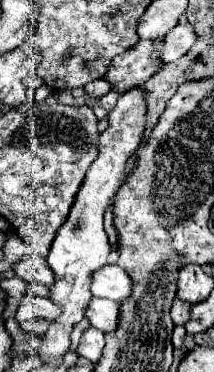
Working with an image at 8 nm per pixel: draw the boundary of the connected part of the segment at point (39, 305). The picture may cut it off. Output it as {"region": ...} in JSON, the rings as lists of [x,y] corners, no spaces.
{"region":[[[25,297],[17,309],[17,321],[37,321],[37,319],[47,319],[47,321],[55,321],[55,317],[59,317],[61,309],[59,305],[55,305],[49,297]]]}

